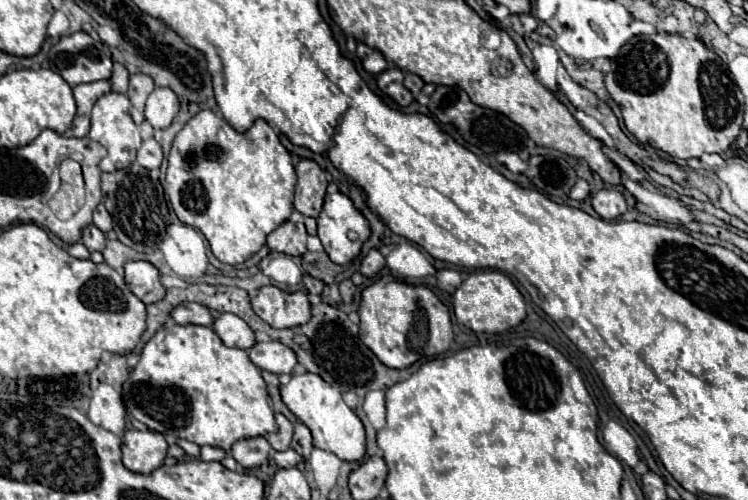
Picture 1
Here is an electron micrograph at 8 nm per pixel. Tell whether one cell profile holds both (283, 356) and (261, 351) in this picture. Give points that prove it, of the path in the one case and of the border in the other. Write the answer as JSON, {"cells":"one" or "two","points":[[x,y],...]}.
{"cells":"one","points":[[269,356]]}

